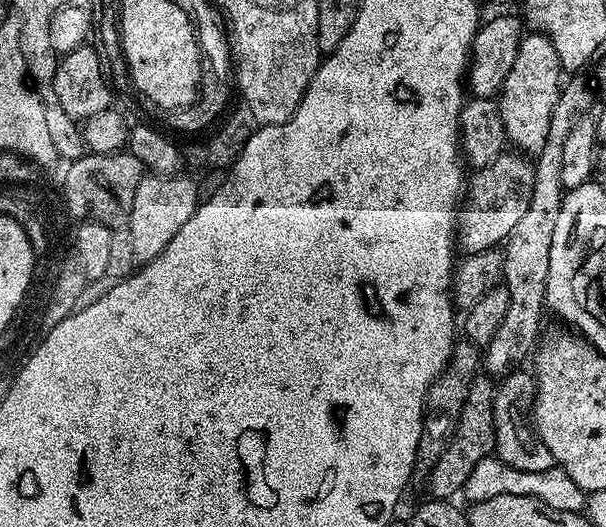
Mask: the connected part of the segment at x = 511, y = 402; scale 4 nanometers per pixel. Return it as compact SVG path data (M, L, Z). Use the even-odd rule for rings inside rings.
M513 370L499 381L494 398L495 455L514 470L550 470L557 467L554 454L546 450L532 422L530 409L536 398L536 378L531 371Z

